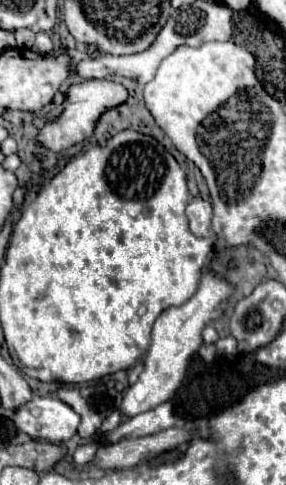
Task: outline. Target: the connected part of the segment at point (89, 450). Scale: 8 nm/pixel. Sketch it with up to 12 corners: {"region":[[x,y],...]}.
{"region":[[100,442],[80,446],[74,464],[84,466],[94,458]]}

